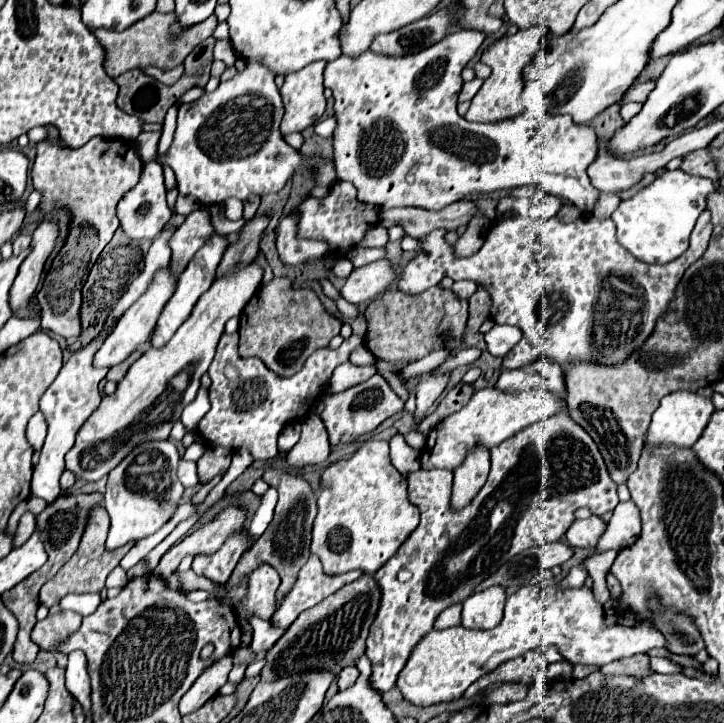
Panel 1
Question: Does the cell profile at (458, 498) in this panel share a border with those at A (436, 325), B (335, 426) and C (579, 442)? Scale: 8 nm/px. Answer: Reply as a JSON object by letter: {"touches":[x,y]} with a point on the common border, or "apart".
{"A":"apart","B":"apart","C":{"touches":[476,493]}}

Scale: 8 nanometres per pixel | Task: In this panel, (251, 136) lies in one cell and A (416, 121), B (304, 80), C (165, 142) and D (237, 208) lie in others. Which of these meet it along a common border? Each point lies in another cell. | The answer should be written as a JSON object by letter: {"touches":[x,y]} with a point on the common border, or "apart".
{"A":{"touches":[335,169]},"B":{"touches":[282,115]},"C":{"touches":[173,134]},"D":{"touches":[232,197]}}

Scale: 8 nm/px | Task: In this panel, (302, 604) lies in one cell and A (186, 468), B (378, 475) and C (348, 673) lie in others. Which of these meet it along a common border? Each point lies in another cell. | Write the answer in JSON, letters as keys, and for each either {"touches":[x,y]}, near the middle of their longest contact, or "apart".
{"A":"apart","B":{"touches":[333,574]},"C":"apart"}

